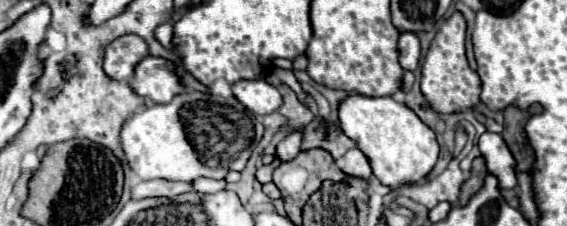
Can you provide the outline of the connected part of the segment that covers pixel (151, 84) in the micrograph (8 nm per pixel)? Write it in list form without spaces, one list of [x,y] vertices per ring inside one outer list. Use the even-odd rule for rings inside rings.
[[[147,56],[141,60],[131,86],[137,94],[151,96],[157,104],[165,104],[173,96],[185,92],[185,86],[175,74],[175,64],[157,56]]]

